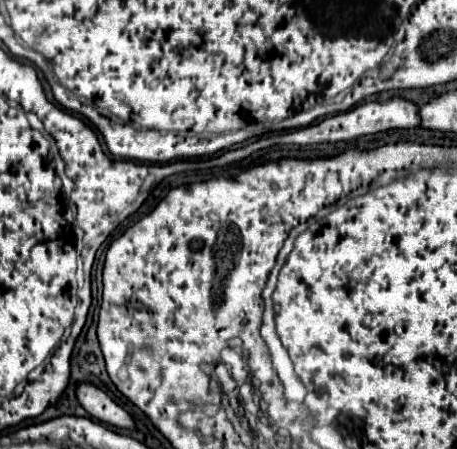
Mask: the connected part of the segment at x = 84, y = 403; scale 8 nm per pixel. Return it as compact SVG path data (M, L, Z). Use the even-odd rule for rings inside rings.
M81 381L81 383L77 383L75 393L77 393L77 401L81 403L81 407L91 418L121 427L121 429L135 429L133 417L123 407L119 407L107 391L97 387L95 383Z

